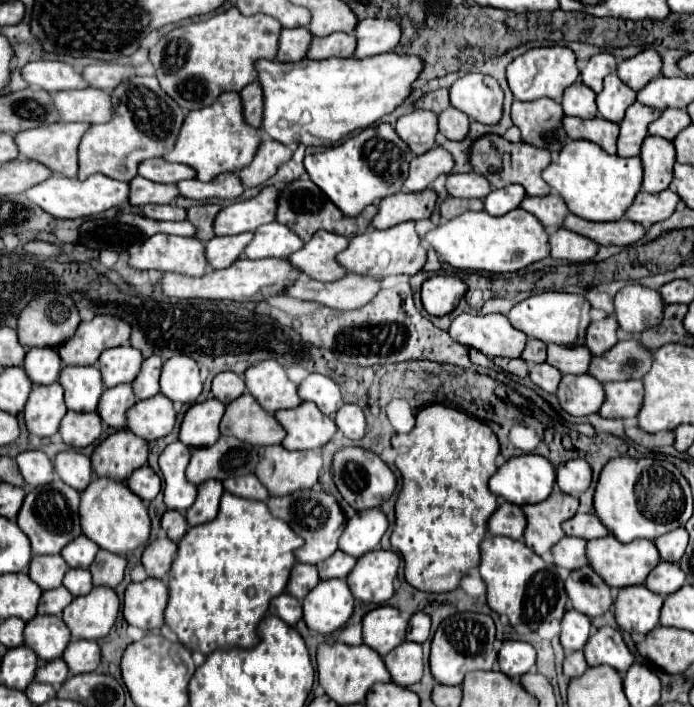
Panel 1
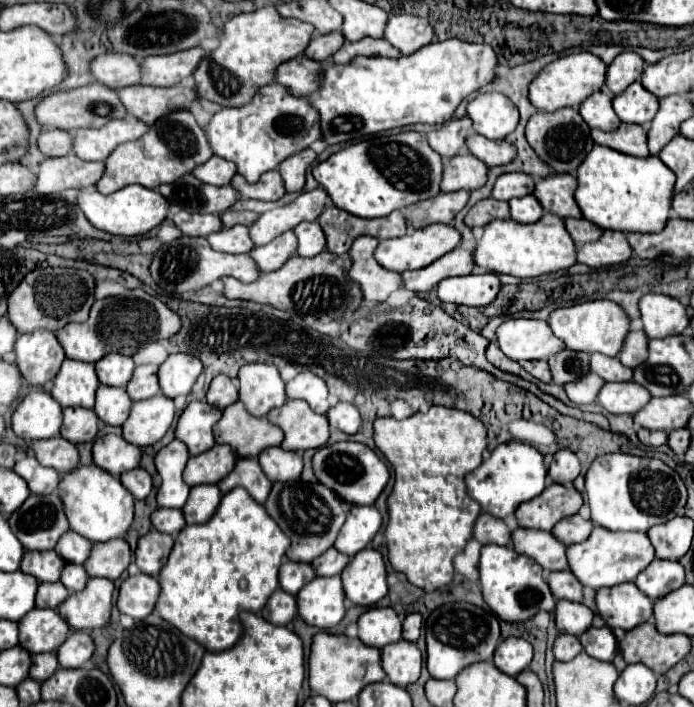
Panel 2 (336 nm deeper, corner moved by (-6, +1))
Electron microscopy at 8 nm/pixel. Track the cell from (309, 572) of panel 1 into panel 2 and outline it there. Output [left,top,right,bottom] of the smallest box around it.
[279,562,315,594]

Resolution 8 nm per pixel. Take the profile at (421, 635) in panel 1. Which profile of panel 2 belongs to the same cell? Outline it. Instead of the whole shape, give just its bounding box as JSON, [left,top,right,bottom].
[403,614,421,642]

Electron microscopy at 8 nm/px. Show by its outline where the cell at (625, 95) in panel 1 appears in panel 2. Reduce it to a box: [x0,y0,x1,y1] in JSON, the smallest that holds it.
[613,82,659,124]

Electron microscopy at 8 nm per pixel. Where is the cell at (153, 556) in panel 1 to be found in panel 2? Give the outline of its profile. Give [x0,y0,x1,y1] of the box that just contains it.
[135,530,175,576]

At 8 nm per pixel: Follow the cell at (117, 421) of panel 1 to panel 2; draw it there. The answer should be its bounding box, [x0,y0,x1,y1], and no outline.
[95,386,131,426]

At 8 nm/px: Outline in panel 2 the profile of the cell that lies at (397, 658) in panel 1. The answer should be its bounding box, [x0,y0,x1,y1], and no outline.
[381,640,423,688]

